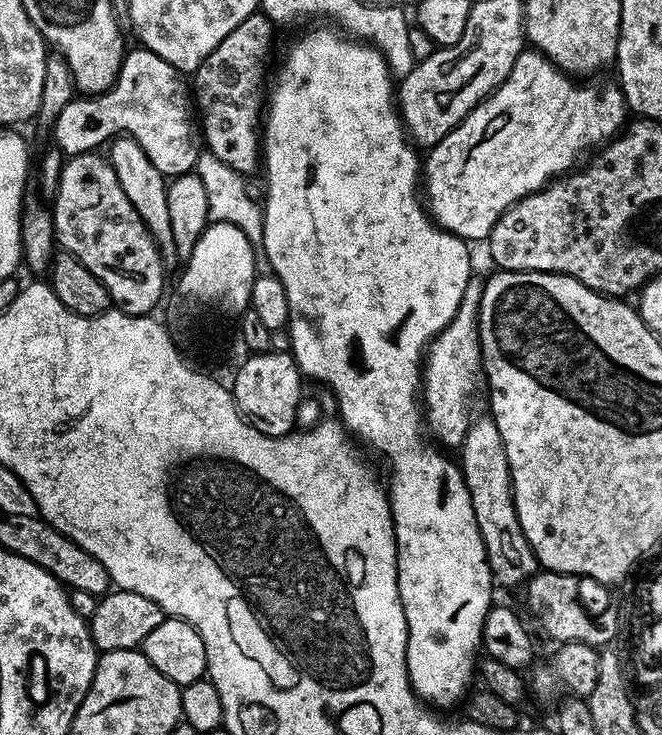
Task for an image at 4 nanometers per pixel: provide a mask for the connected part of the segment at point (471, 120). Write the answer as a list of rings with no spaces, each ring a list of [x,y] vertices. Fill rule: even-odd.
[[[525,50],[520,53],[520,57],[516,59],[510,70],[510,74],[500,83],[500,87],[489,94],[477,108],[470,110],[468,117],[457,128],[450,130],[450,134],[446,134],[446,138],[442,138],[442,142],[438,142],[433,148],[427,149],[422,160],[422,196],[426,201],[428,215],[445,232],[452,232],[465,242],[473,242],[472,240],[487,241],[488,235],[494,230],[494,222],[498,222],[498,218],[502,218],[504,211],[517,204],[522,198],[529,196],[530,193],[536,192],[539,188],[544,188],[551,181],[573,171],[581,163],[580,155],[587,148],[596,150],[607,144],[613,136],[625,127],[629,116],[630,109],[624,103],[624,94],[615,83],[608,84],[605,88],[595,88],[592,82],[577,82],[567,72],[562,71],[551,60],[545,58],[541,52]]]

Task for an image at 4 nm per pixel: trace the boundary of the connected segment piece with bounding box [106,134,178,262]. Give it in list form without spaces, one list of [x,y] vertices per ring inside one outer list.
[[[121,134],[115,137],[107,145],[106,159],[112,165],[114,174],[118,174],[118,186],[122,186],[126,198],[130,198],[130,206],[134,206],[134,210],[138,210],[138,218],[142,218],[148,232],[156,239],[165,261],[172,262],[172,259],[175,261],[178,249],[174,243],[174,234],[170,226],[169,181],[158,170],[158,166],[154,166],[154,162],[150,162],[146,150],[142,150],[142,146],[133,136]]]

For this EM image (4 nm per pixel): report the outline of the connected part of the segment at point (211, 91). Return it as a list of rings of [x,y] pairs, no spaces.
[[[252,13],[210,52],[192,74],[192,94],[199,119],[201,116],[203,122],[200,132],[205,149],[243,176],[257,171],[262,160],[260,125],[266,98],[264,74],[272,50],[273,31],[274,25],[265,14]]]

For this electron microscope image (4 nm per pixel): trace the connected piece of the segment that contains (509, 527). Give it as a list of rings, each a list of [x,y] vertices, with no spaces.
[[[477,415],[473,419],[464,443],[458,449],[458,463],[466,482],[466,490],[470,490],[470,506],[474,506],[478,534],[482,534],[493,581],[504,588],[519,589],[527,585],[538,571],[538,561],[522,530],[522,522],[518,522],[510,462],[506,462],[506,446],[502,446],[502,434],[498,434],[498,426],[491,415]]]

